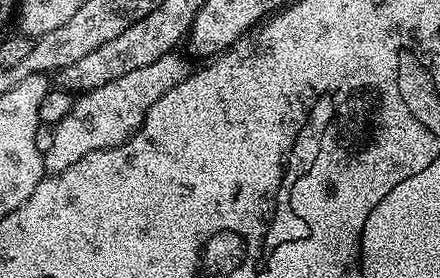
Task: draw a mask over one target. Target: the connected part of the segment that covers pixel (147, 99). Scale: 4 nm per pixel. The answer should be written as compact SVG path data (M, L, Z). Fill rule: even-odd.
M174 53L168 54L150 63L150 67L130 71L130 75L122 75L89 93L79 94L69 114L51 130L52 142L48 149L46 145L42 153L43 168L48 168L49 174L60 173L66 167L78 163L78 159L82 159L90 151L112 149L131 139L146 119L146 111L150 111L150 107L161 95L170 91L170 87L185 79L188 68L176 56Z

